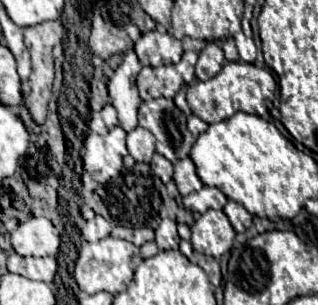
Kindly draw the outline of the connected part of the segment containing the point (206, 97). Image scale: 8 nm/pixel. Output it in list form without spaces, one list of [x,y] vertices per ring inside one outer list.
[[[227,61],[215,77],[207,81],[195,81],[193,85],[189,85],[187,103],[193,115],[203,119],[205,123],[217,123],[217,121],[229,119],[237,111],[253,113],[271,121],[271,107],[275,101],[275,91],[277,91],[277,85],[269,71],[259,69],[253,63],[245,63],[245,61]]]

